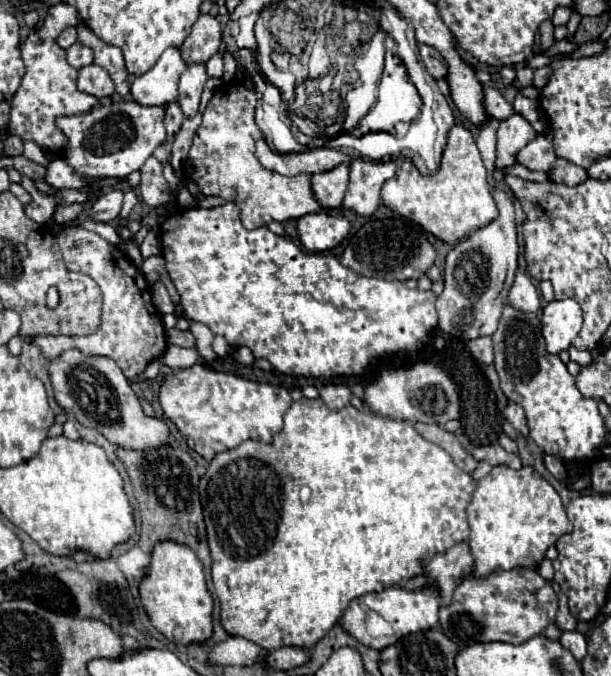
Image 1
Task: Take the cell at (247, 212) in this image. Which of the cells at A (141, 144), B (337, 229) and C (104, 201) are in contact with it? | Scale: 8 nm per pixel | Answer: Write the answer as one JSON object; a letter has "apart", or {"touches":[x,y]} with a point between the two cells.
{"A":"apart","B":{"touches":[320,212]},"C":"apart"}

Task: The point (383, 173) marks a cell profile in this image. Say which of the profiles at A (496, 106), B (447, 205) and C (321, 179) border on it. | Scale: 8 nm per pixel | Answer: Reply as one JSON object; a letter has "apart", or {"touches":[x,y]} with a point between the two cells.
{"A":"apart","B":{"touches":[385,182]},"C":{"touches":[347,184]}}

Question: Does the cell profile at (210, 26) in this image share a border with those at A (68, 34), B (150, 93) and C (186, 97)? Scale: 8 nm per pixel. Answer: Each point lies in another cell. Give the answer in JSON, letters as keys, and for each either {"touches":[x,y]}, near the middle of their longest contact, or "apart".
{"A":"apart","B":{"touches":[182,57]},"C":{"touches":[195,63]}}

